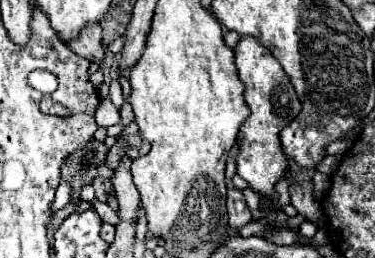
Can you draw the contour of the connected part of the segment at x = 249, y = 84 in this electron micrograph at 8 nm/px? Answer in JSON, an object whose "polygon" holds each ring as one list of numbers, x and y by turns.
{"polygon":[[243,36,235,46,235,64,239,78,245,84,245,102,251,110,237,136,237,174,247,180,257,194,269,196,271,202,277,202,273,186,287,170,287,156,281,150,279,132,289,124,289,116,295,118,301,112,301,102,277,58,263,44,259,44,259,40]]}

